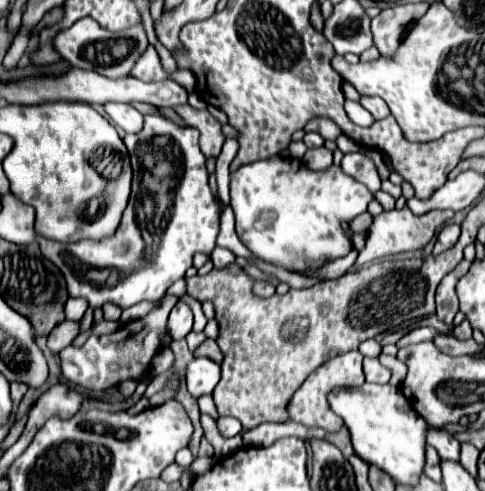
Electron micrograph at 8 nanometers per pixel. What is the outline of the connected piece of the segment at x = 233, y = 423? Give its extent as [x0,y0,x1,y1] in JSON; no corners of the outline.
[217,417,241,437]

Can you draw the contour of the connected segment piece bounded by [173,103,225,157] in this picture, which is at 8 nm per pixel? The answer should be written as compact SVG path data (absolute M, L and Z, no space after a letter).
M188 103L175 106L173 110L185 119L187 125L199 129L201 151L207 157L217 157L221 153L221 147L223 147L223 141L225 141L225 137L221 135L221 123L208 110L197 110Z

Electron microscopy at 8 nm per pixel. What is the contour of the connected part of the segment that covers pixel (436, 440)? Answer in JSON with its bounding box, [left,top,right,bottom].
[427,431,461,461]

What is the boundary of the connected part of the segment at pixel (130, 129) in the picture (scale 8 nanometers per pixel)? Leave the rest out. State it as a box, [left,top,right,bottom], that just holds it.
[103,103,143,133]

